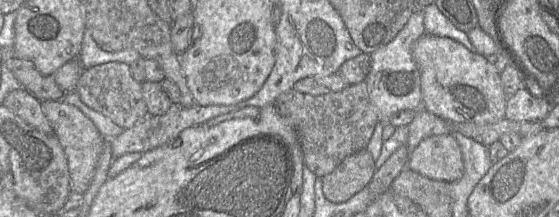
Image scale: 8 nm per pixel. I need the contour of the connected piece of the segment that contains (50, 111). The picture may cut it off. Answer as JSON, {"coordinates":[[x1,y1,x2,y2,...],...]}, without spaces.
{"coordinates":[[62,100,41,102,42,110,53,127,53,134,56,135,66,155,71,192,82,195,94,175,103,150,104,138,92,120,78,107]]}

